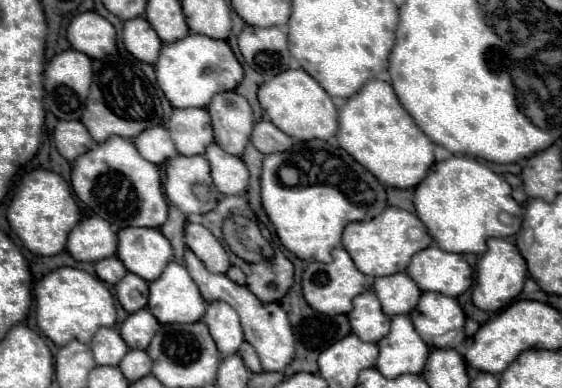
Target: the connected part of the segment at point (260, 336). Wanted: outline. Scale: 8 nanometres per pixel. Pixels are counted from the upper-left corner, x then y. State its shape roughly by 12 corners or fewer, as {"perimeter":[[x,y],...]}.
{"perimeter":[[190,249],[184,267],[208,303],[228,301],[264,371],[284,371],[294,335],[280,305],[210,273]]}

